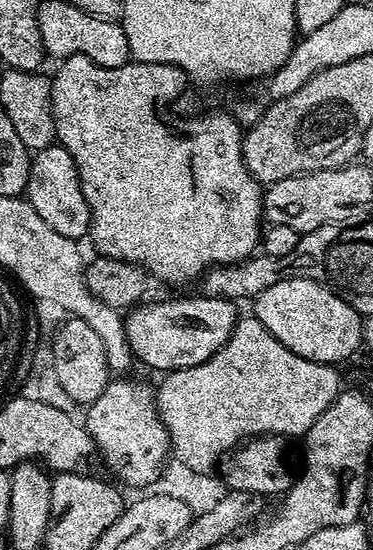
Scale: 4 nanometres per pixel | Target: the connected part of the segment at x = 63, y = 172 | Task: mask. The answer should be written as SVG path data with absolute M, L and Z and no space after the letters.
M56 142L34 153L31 157L29 182L25 199L41 214L41 222L57 230L65 238L79 242L90 233L91 211L89 202L85 202L85 194L81 190L81 178L69 150Z

